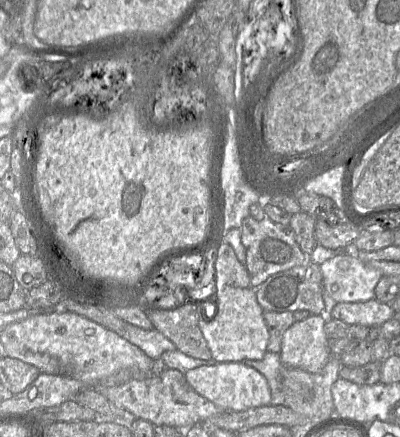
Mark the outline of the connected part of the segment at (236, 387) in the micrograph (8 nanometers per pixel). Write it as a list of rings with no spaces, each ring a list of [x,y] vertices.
[[[217,362],[184,373],[192,388],[225,412],[247,411],[271,405],[271,390],[267,379],[256,369],[242,362]]]

